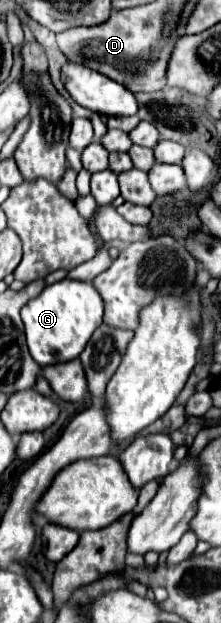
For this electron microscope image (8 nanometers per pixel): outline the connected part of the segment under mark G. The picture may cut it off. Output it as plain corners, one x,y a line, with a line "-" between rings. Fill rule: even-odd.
64,278
56,284
46,286
38,298
30,300
22,308
26,342
32,358
40,366
70,362
78,358
92,332
102,324
102,314
104,300
100,298
100,292
94,288
92,282

